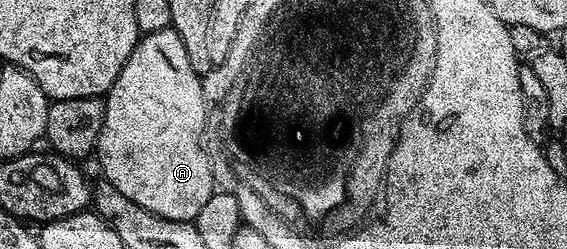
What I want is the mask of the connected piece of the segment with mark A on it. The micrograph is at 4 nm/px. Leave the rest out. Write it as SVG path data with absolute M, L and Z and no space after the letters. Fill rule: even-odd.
M167 28L141 35L104 100L102 134L98 134L94 153L95 159L100 159L103 179L130 198L130 202L138 202L138 206L167 220L195 221L198 210L202 210L206 198L210 198L214 191L212 161L205 152L202 139L204 104L201 79L194 66L190 66L182 38L178 38L172 28Z

